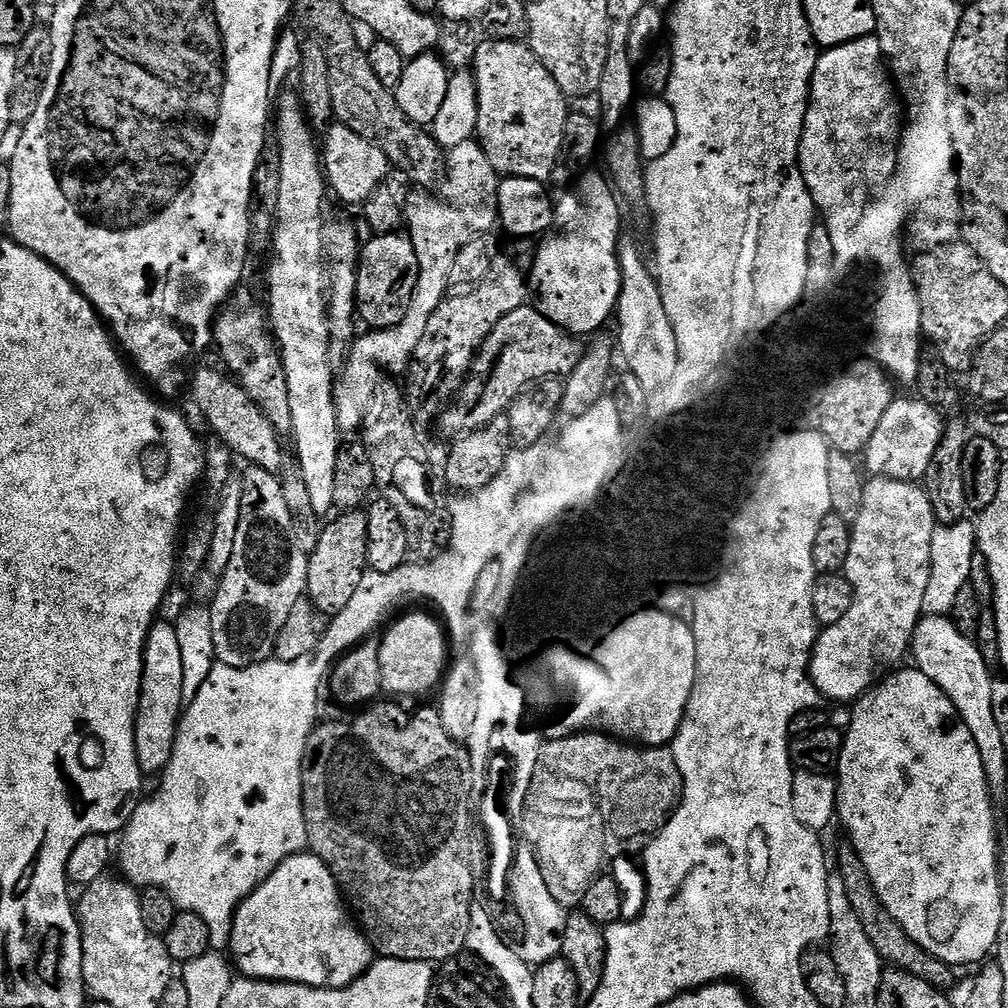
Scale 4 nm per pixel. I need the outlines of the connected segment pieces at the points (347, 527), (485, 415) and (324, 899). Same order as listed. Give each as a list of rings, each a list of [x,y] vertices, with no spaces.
[[[357,510],[337,515],[337,520],[329,519],[324,524],[322,534],[318,538],[318,546],[308,558],[308,591],[307,599],[322,610],[329,618],[346,610],[350,598],[358,591],[358,582],[362,582],[368,568],[366,562],[366,522],[367,511]]]
[[[525,306],[506,314],[506,318],[502,318],[484,339],[459,392],[438,418],[445,441],[451,442],[494,422],[494,418],[505,415],[508,407],[529,388],[545,380],[567,378],[583,358],[585,349],[577,337],[563,332],[535,306]]]
[[[308,850],[285,858],[240,903],[240,909],[232,920],[230,951],[235,967],[240,967],[247,979],[280,980],[283,984],[301,984],[311,988],[344,988],[362,976],[374,959],[373,946],[354,923],[336,879],[324,863]]]

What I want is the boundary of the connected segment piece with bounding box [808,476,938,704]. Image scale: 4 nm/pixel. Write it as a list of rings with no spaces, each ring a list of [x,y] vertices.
[[[884,476],[869,479],[864,485],[864,497],[862,498],[862,508],[858,510],[858,518],[852,524],[852,541],[850,542],[850,558],[846,558],[846,566],[843,575],[848,577],[850,586],[854,590],[854,602],[850,606],[850,611],[846,613],[846,618],[834,626],[824,628],[816,637],[816,645],[812,647],[812,663],[808,665],[808,675],[812,678],[812,685],[820,691],[821,697],[825,701],[837,700],[844,704],[855,702],[865,695],[869,690],[876,687],[877,683],[889,675],[897,667],[896,664],[903,656],[907,657],[910,652],[912,635],[919,626],[922,613],[924,612],[924,599],[926,598],[926,586],[930,586],[930,574],[932,573],[932,535],[937,527],[934,518],[934,510],[930,506],[930,498],[924,492],[919,483],[911,480],[887,480]]]

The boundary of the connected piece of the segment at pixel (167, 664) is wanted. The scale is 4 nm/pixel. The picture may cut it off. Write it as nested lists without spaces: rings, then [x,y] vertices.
[[[157,622],[152,625],[144,647],[144,673],[140,701],[136,711],[136,757],[141,773],[163,773],[168,767],[176,745],[176,731],[186,707],[182,698],[182,649],[178,647],[175,623]]]

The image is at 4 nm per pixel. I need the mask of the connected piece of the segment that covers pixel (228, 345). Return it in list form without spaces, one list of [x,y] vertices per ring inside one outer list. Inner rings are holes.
[[[241,286],[228,298],[228,303],[220,309],[214,325],[214,348],[220,351],[224,359],[223,367],[234,377],[236,383],[250,394],[250,398],[270,418],[270,422],[276,427],[281,437],[288,438],[292,434],[292,419],[290,418],[290,390],[286,386],[286,370],[280,357],[280,349],[270,331],[270,321],[266,315],[266,308],[260,304],[253,292]]]

